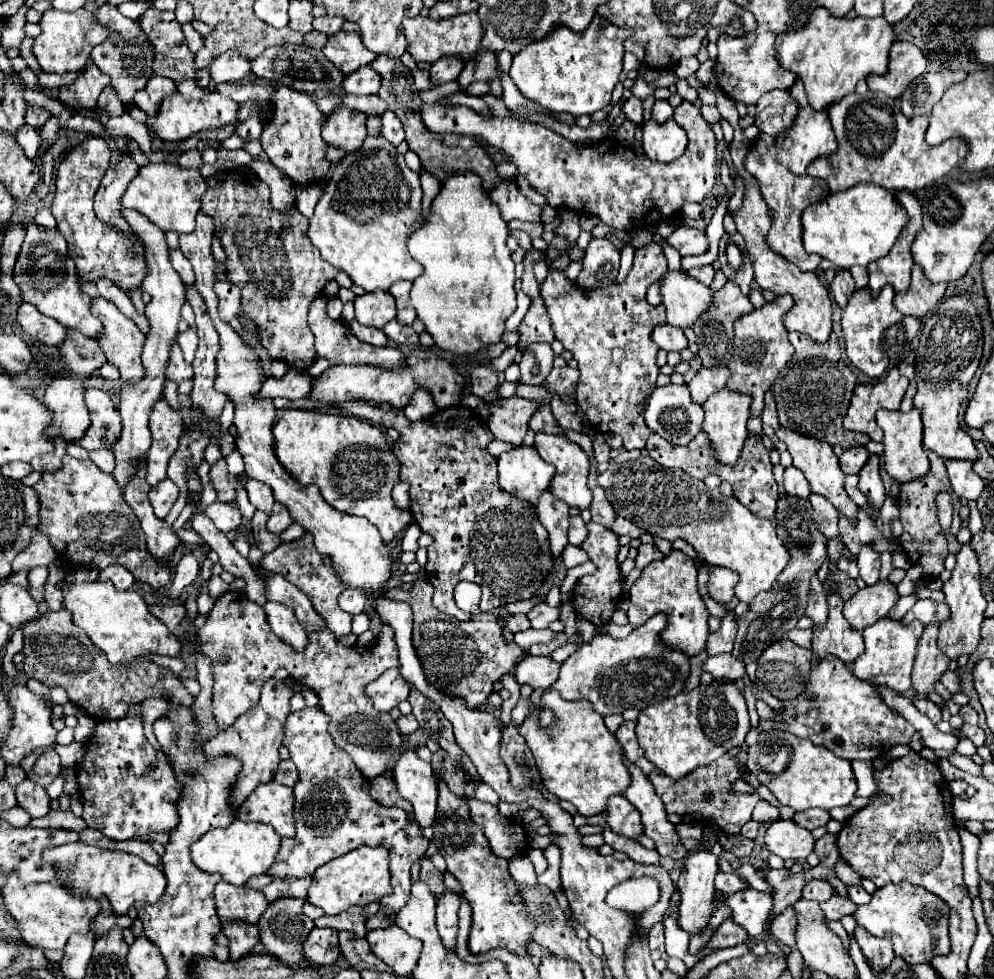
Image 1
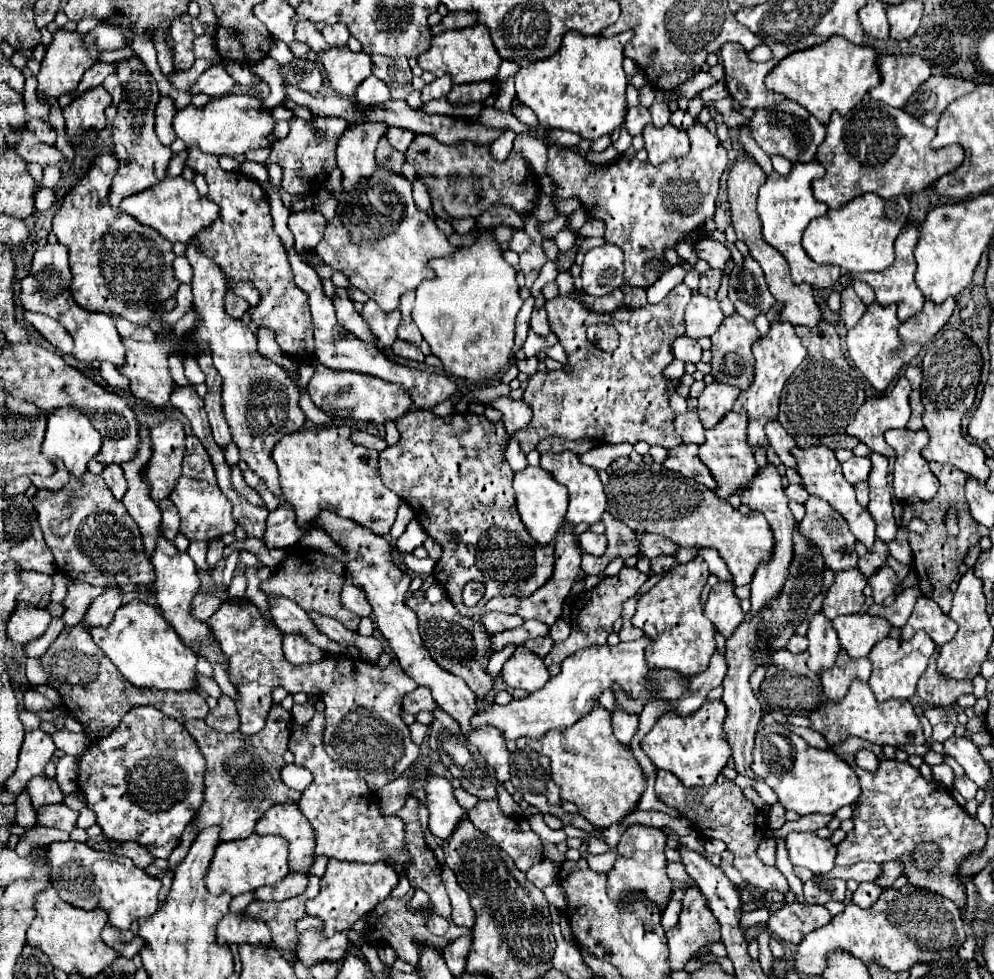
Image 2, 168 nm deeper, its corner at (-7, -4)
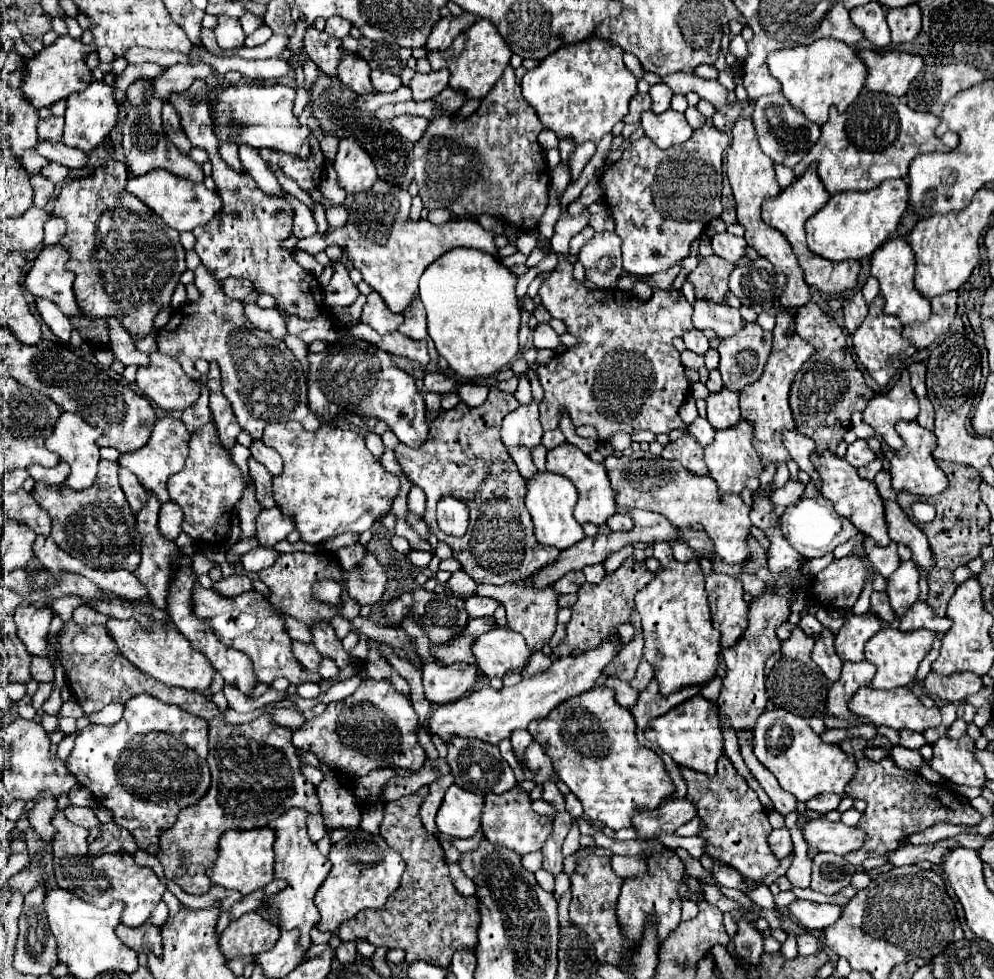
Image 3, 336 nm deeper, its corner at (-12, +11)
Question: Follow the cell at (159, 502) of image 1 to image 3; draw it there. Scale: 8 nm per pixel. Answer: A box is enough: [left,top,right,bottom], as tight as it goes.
[158,501,184,539]

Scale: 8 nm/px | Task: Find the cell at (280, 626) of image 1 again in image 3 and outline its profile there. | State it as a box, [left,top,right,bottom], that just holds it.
[294,641,322,671]

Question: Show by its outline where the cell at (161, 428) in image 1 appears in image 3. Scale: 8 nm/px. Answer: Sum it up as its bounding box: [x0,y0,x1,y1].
[118,417,190,503]

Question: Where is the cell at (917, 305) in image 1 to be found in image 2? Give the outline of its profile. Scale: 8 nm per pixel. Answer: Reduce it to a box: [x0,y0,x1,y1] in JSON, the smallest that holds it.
[899,298,955,344]

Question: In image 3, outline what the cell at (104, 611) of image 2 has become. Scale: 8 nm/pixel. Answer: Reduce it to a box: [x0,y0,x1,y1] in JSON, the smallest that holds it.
[72,605,110,627]

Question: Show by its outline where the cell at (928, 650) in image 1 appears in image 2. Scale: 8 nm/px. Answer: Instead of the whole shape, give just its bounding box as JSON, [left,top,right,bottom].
[917,646,973,706]

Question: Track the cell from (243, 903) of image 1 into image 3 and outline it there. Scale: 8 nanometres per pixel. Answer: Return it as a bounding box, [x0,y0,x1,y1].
[220,913,280,959]

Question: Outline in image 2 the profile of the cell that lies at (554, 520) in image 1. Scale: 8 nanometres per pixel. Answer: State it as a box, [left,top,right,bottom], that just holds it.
[487,522,581,626]

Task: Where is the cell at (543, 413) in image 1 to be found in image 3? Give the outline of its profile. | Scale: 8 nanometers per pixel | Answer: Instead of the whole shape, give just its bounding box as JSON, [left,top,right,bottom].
[542,429,566,449]

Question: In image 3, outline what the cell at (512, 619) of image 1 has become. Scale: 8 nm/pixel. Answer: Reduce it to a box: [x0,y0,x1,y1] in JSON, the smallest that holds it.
[464,595,500,617]

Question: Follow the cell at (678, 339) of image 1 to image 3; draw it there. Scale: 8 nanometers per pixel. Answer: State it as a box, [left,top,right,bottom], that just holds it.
[684,329,708,355]

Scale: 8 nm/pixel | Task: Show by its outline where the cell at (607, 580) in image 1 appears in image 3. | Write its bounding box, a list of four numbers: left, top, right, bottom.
[554,559,654,657]

